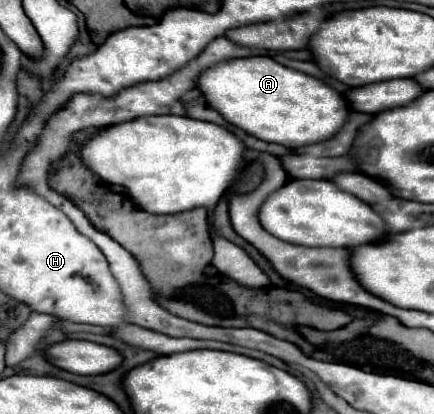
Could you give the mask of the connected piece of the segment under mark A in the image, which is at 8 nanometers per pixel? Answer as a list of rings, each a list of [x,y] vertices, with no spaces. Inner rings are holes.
[[[244,57],[222,61],[202,71],[196,87],[230,125],[256,139],[278,143],[288,149],[330,139],[348,119],[348,105],[338,91],[316,77],[288,69],[272,57]]]

